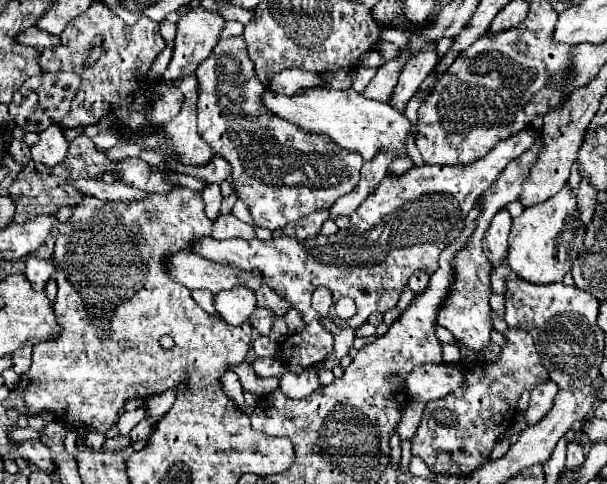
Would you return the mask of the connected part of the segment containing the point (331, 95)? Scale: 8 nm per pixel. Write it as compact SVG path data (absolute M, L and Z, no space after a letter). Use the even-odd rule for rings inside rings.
M325 87L325 89L299 93L293 97L275 95L273 91L267 91L267 95L263 95L263 103L271 107L271 113L275 113L281 119L287 119L289 123L303 127L303 131L325 133L343 149L359 151L365 161L373 159L379 151L391 151L393 157L405 155L407 153L405 137L409 131L415 131L415 127L409 123L409 119L401 111L397 111L389 103L367 99L353 89L337 91L337 89Z

